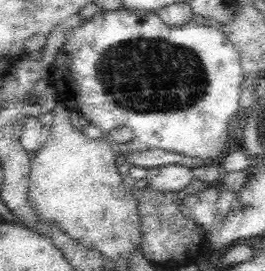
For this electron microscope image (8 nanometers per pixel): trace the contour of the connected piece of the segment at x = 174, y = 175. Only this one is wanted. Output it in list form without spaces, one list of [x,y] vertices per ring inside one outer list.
[[[166,165],[148,170],[145,179],[154,190],[180,192],[190,185],[193,176],[182,165]]]

